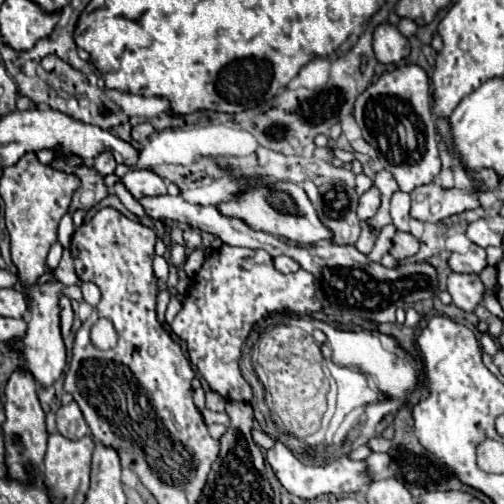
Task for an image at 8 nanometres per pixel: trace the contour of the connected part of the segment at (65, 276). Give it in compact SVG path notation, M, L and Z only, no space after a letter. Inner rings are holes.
M68 254L68 256L62 256L60 266L56 268L56 272L54 272L54 274L46 272L46 274L40 278L40 284L46 282L46 280L54 280L54 278L60 280L64 286L72 286L72 284L78 282L78 276L76 276L76 272L74 272L74 262L72 262L72 256L70 256L70 254Z

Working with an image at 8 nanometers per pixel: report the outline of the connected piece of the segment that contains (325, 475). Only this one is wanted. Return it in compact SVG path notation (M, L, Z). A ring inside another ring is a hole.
M276 440L276 444L266 450L266 460L272 466L274 474L278 476L280 484L294 496L302 500L312 500L322 494L350 494L350 492L360 492L364 486L370 484L370 472L366 460L350 460L348 456L342 456L338 460L332 460L326 466L306 466L300 460L292 456L292 452Z

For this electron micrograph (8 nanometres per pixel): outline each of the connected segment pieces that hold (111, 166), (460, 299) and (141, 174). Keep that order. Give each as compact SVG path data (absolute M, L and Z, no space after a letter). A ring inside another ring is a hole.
M102 152L102 154L98 154L96 158L94 158L94 170L98 172L98 174L112 174L114 170L116 170L116 160L114 160L114 156L110 154L110 152Z
M452 272L448 276L448 292L458 308L462 308L464 312L472 312L484 296L484 286L478 274Z
M130 170L128 174L124 174L122 178L116 178L118 182L122 182L126 186L126 190L134 196L134 198L144 198L144 196L162 196L166 194L166 184L164 180L154 174L152 170Z

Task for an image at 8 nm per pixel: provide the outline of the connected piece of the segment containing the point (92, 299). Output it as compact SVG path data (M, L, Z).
M92 282L82 284L82 296L90 306L96 306L100 302L100 290Z

